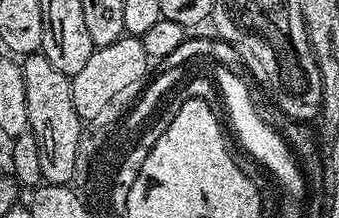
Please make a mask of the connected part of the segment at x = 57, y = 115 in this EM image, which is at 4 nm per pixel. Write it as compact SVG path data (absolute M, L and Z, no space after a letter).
M37 52L22 58L25 75L25 99L29 102L29 131L37 139L41 151L41 175L48 185L71 185L77 164L76 142L85 137L84 122L73 107L71 78L65 76L44 53Z

